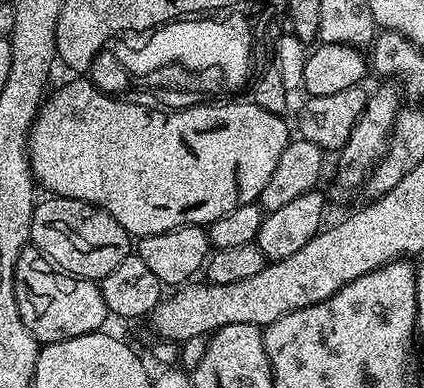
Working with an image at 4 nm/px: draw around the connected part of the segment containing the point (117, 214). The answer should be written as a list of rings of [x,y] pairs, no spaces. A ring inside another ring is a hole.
[[[72,77],[69,83],[64,83],[56,92],[53,90],[51,94],[45,98],[39,113],[36,115],[35,121],[32,123],[31,129],[28,130],[28,164],[32,167],[32,178],[36,180],[41,188],[44,187],[53,196],[62,199],[81,199],[87,203],[93,203],[96,207],[102,208],[106,213],[110,213],[110,217],[114,217],[114,221],[118,221],[118,225],[122,225],[122,229],[128,231],[129,236],[143,237],[146,235],[157,235],[158,233],[166,233],[173,231],[179,227],[198,227],[213,223],[218,217],[222,217],[226,213],[230,213],[230,209],[238,209],[247,203],[255,203],[260,198],[262,189],[266,189],[266,181],[270,181],[271,174],[274,173],[275,166],[278,165],[278,157],[282,157],[282,149],[286,149],[286,145],[290,142],[290,134],[288,135],[288,127],[284,124],[286,121],[284,115],[275,115],[274,113],[266,113],[266,109],[258,109],[258,105],[254,105],[251,101],[244,103],[232,103],[236,101],[220,101],[217,107],[184,107],[181,111],[159,111],[156,107],[147,107],[144,103],[131,103],[130,100],[124,99],[128,97],[117,97],[115,94],[100,90],[91,78],[88,77]]]

